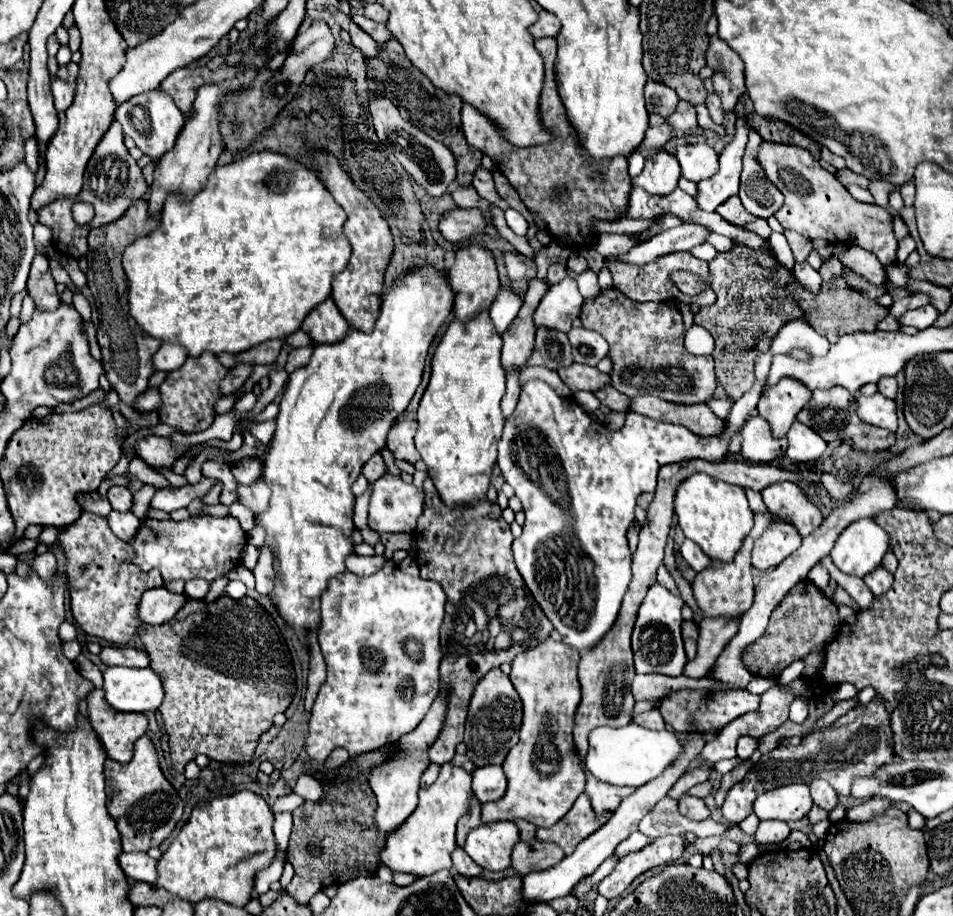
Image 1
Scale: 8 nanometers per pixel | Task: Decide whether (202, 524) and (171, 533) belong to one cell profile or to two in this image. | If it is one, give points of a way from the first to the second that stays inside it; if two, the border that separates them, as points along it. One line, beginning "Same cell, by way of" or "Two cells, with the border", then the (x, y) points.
Same cell, by way of (188, 538)

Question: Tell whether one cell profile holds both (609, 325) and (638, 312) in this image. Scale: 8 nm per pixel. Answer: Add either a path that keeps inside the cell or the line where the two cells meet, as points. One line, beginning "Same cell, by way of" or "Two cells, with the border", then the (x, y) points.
Same cell, by way of (626, 324)

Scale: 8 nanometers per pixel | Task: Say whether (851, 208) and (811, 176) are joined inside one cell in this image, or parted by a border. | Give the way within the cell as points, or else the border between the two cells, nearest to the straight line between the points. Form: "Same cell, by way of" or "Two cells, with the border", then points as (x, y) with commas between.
Same cell, by way of (839, 199)

